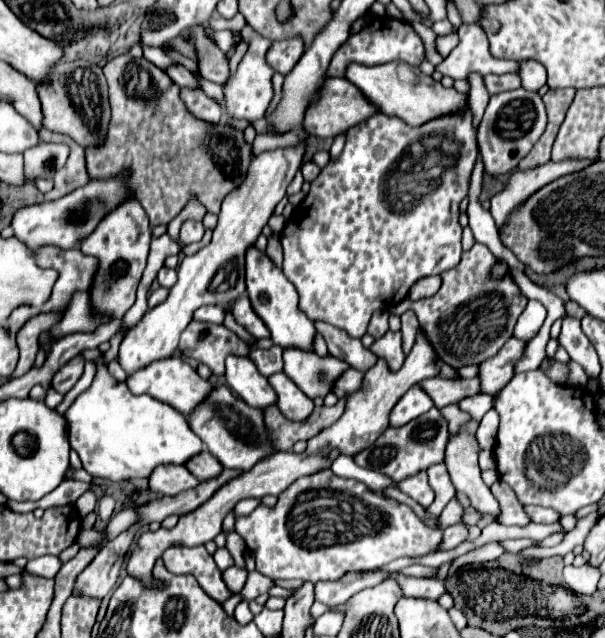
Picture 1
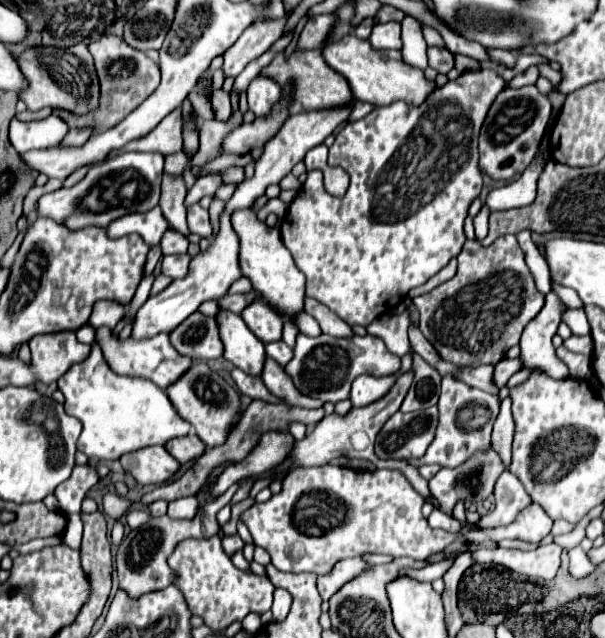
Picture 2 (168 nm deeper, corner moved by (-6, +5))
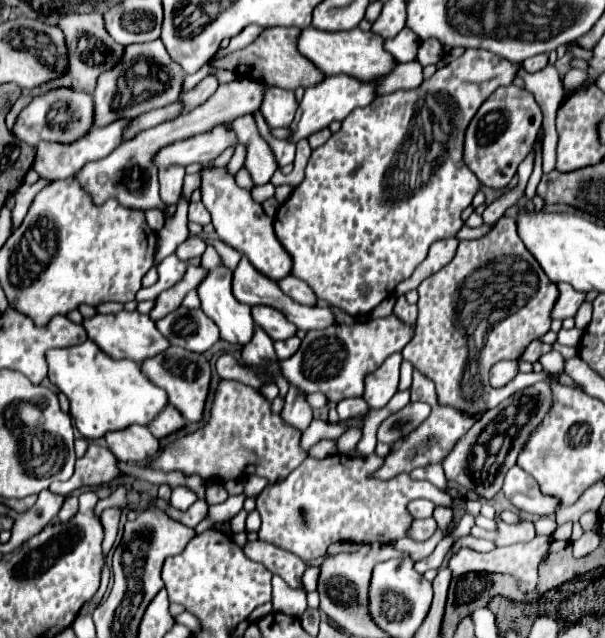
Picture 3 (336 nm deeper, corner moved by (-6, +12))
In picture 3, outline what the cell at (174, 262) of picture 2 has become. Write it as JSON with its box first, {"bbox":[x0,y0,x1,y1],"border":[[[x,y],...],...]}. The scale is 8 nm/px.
{"bbox":[176,236,206,262],"border":[[[188,236],[178,248],[176,248],[176,256],[182,260],[182,262],[188,262],[192,258],[200,258],[202,252],[206,250],[206,242],[198,236]]]}

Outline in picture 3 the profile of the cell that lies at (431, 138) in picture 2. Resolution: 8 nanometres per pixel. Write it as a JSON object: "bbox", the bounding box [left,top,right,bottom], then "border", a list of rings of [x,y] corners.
{"bbox":[274,50,516,316],"border":[[[466,50],[418,88],[376,96],[366,108],[354,110],[342,128],[312,152],[302,184],[276,212],[274,230],[294,260],[292,274],[304,280],[318,300],[340,306],[352,316],[368,316],[398,282],[412,276],[434,242],[456,238],[464,226],[460,214],[480,190],[478,178],[464,164],[466,128],[498,86],[512,84],[516,70],[516,64],[488,50]]]}

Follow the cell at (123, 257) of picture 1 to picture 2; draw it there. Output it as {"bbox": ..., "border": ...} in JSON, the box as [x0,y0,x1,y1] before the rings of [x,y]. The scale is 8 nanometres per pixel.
{"bbox":[108,207,168,247],"border":[[[154,207],[146,213],[130,213],[116,219],[114,223],[108,225],[108,237],[118,239],[128,233],[138,233],[150,247],[154,247],[160,243],[166,229],[168,229],[168,221],[164,219],[160,207]]]}

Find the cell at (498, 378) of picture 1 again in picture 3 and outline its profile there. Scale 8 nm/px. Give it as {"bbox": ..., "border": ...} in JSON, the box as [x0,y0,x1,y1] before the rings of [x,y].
{"bbox":[550,284,586,320],"border":[[[558,284],[558,292],[560,292],[560,296],[558,296],[558,300],[552,308],[550,318],[552,320],[564,320],[568,316],[574,316],[576,310],[580,308],[580,304],[584,302],[586,294],[584,292],[574,292],[574,288],[570,288],[568,284]]]}

